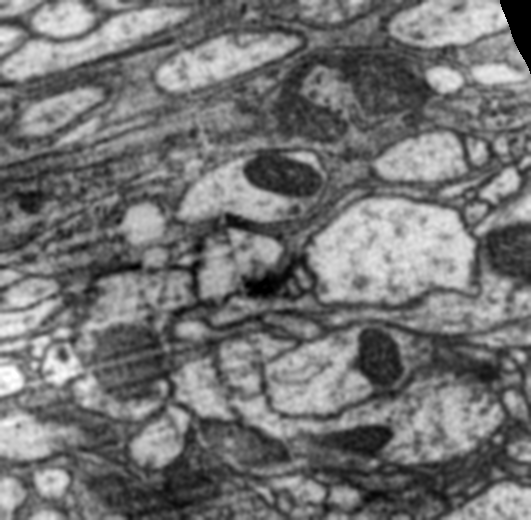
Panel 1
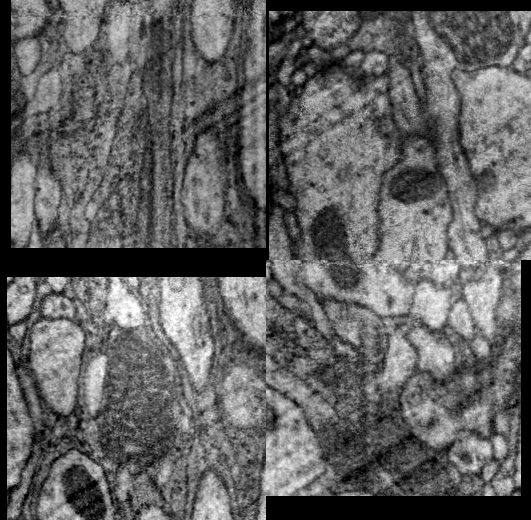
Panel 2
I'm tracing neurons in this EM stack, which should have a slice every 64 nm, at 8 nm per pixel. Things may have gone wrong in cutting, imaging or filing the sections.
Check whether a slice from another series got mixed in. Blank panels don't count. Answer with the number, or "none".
none

